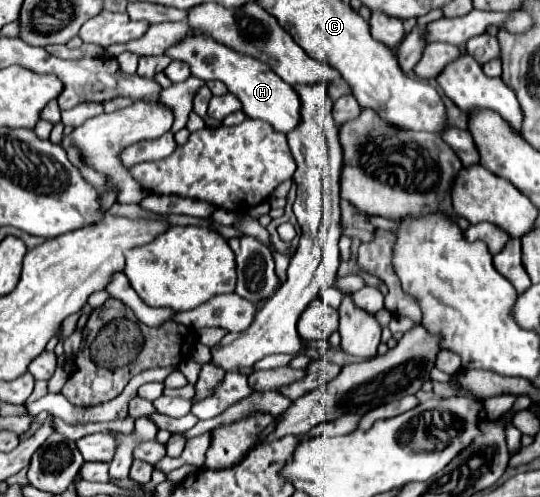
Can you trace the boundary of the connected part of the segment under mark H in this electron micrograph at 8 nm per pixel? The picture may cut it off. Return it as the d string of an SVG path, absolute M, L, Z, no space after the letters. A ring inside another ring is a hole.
M191 30L189 36L179 40L177 44L169 46L165 50L165 56L169 56L171 60L187 62L189 68L191 68L191 74L201 78L203 82L221 80L227 86L227 90L243 104L243 112L249 118L269 122L277 132L287 134L301 120L301 116L299 116L301 114L299 96L287 82L283 82L265 62L259 62L257 58L251 58L251 56L245 56L245 54L239 54L237 50L229 50L229 46L219 44L209 34Z

